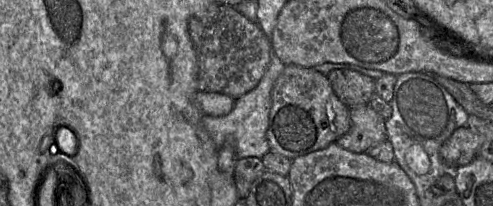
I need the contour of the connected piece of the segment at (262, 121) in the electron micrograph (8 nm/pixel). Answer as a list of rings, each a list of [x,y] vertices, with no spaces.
[[[272,45],[270,57],[271,60],[268,69],[257,86],[235,100],[235,105],[229,114],[220,117],[202,117],[202,125],[214,141],[217,148],[220,149],[224,144],[231,143],[235,148],[235,153],[238,159],[247,157],[262,159],[264,155],[270,151],[266,133],[269,126],[269,114],[272,106],[272,88],[285,67],[274,53]]]

